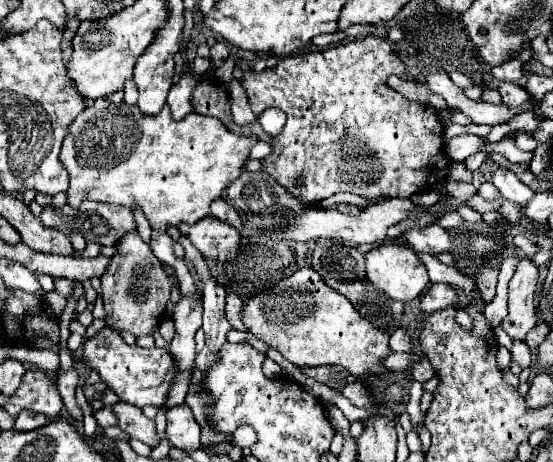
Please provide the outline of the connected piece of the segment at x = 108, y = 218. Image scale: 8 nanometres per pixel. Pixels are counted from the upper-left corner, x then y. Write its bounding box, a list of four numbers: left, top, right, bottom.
[39,201,135,245]

